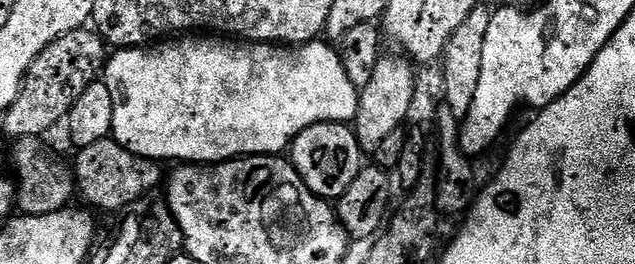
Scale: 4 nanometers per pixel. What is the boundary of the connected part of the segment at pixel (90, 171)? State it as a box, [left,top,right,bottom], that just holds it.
[72,141,163,211]

